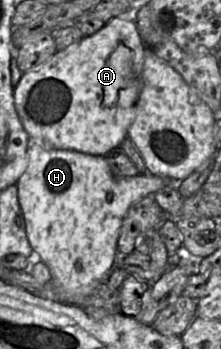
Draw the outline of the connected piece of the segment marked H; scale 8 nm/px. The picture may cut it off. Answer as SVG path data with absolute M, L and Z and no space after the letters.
M29 139L29 146L27 149L27 167L16 183L18 190L18 201L25 222L25 229L28 241L32 249L40 254L41 261L45 262L50 270L51 282L49 284L49 287L53 291L53 294L51 294L51 298L55 298L58 301L64 303L77 304L77 300L84 299L101 281L107 282L108 273L113 269L113 263L117 252L117 242L119 238L120 228L130 206L136 201L148 195L154 195L155 192L163 188L168 187L178 189L182 181L183 180L156 176L151 173L119 178L112 173L105 156L95 156L72 150L46 149L36 143L31 142Z

